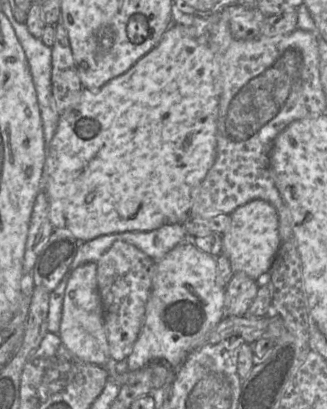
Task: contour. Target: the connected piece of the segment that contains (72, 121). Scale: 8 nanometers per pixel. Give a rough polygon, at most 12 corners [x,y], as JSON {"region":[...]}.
{"region":[[182,24],[60,114],[42,172],[79,242],[189,217],[220,76]]}

